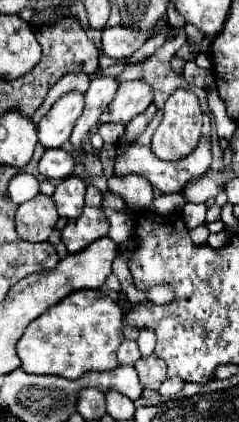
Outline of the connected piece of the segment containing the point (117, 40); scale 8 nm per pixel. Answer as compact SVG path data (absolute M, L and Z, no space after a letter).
M167 18L159 20L159 26L151 34L135 34L133 30L127 30L123 26L115 28L103 28L103 42L101 42L101 52L113 60L123 60L131 56L137 48L145 44L161 26L167 24Z

